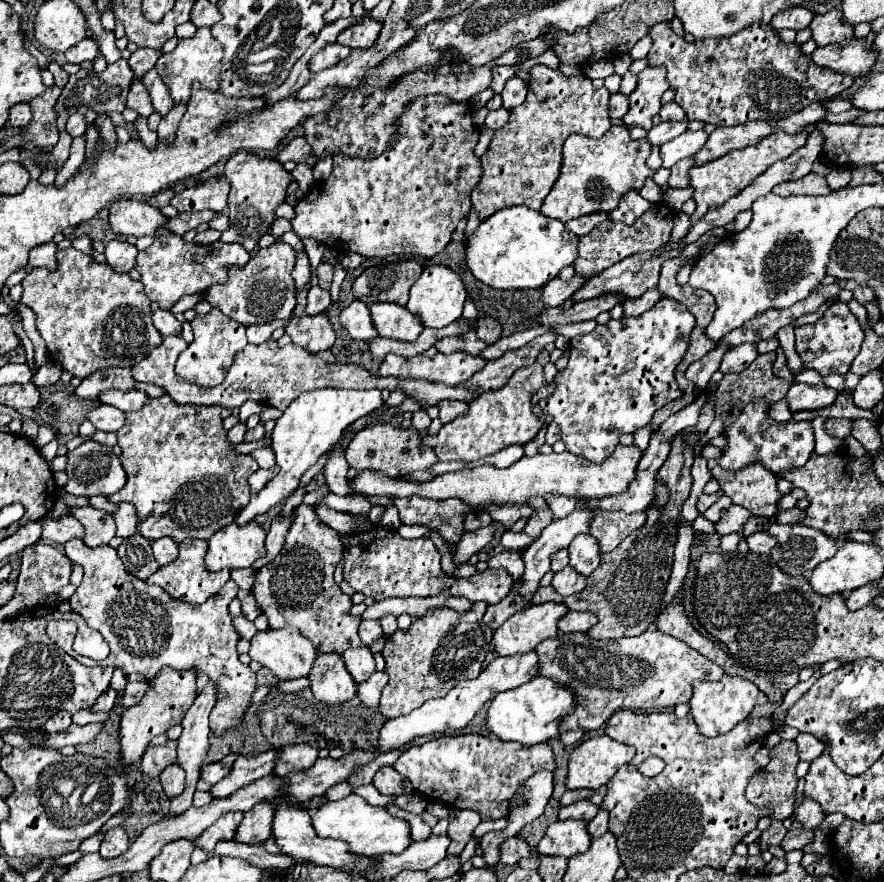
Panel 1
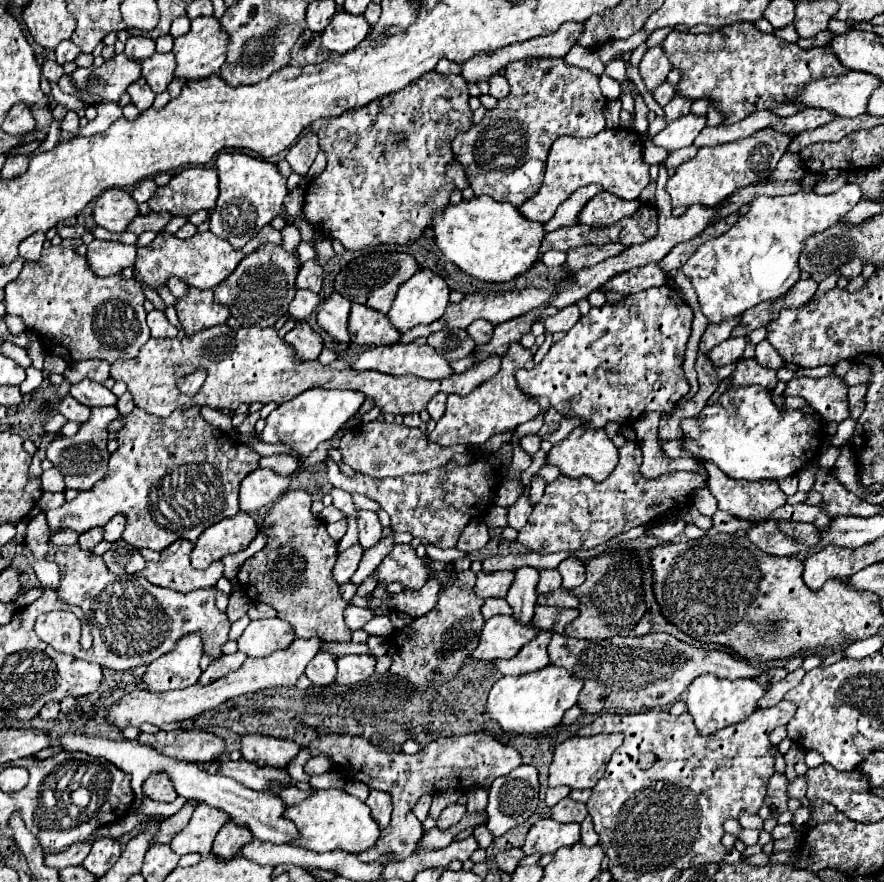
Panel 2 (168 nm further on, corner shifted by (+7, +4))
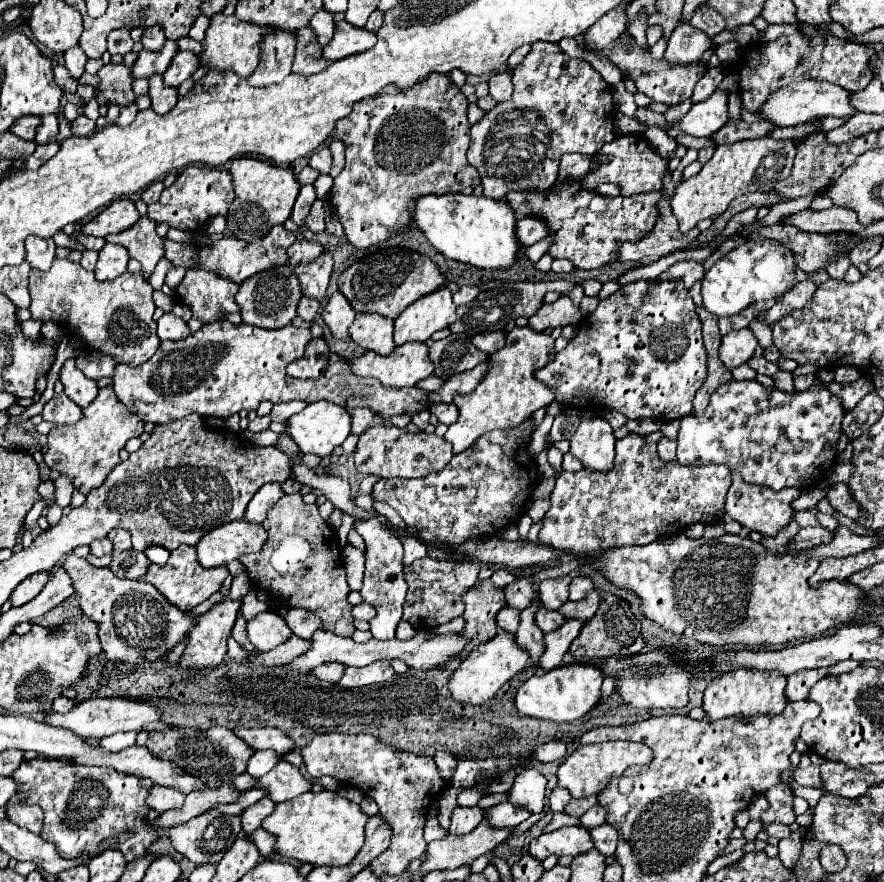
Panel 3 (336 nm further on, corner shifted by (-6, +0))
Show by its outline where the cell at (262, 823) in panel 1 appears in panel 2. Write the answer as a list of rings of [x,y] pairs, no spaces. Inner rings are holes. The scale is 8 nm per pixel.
[[[230,820],[220,828],[220,832],[214,840],[214,846],[212,846],[212,854],[218,858],[224,858],[224,860],[234,858],[238,854],[238,850],[252,840],[254,840],[254,836],[252,836],[252,832],[248,832],[248,828],[240,828],[240,824],[232,824],[232,820]]]

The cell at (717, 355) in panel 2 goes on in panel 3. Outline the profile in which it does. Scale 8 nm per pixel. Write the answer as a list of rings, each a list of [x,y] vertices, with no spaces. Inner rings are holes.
[[[749,328],[733,330],[723,336],[719,346],[719,358],[731,370],[745,364],[753,356],[755,348],[757,348],[757,338]]]

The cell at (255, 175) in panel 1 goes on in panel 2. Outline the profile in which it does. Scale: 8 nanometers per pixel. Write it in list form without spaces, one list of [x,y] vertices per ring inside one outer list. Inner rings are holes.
[[[222,152],[216,160],[216,168],[220,196],[210,214],[210,232],[228,240],[234,248],[242,248],[260,228],[282,212],[282,200],[288,194],[286,178],[282,178],[274,164],[242,152]]]

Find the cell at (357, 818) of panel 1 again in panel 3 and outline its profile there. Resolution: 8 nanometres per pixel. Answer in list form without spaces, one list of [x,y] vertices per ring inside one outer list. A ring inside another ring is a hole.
[[[307,792],[289,802],[275,804],[275,810],[263,820],[261,828],[275,836],[277,854],[309,862],[315,866],[345,866],[365,842],[367,816],[357,804],[337,792]]]

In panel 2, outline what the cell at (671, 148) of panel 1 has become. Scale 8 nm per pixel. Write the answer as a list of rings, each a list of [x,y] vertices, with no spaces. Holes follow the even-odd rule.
[[[682,116],[680,120],[668,124],[662,132],[658,132],[652,142],[660,148],[664,148],[666,152],[674,152],[678,148],[690,146],[694,142],[694,138],[702,132],[702,128],[706,126],[706,118],[704,116]]]

